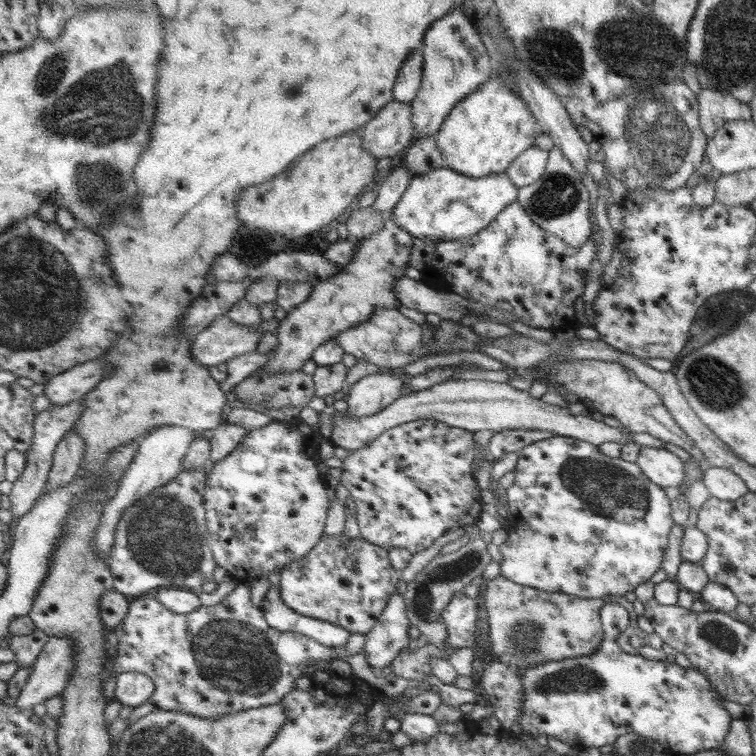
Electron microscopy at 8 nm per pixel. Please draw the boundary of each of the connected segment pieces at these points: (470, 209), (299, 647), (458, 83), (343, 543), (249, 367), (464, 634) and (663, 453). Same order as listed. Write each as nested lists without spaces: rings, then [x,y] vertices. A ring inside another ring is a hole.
[[[447,167],[431,170],[424,174],[415,174],[401,201],[392,210],[393,218],[401,228],[405,228],[416,240],[447,241],[465,240],[468,236],[479,235],[485,230],[509,205],[517,202],[520,189],[506,176],[505,173],[476,178],[461,175]]]
[[[240,582],[237,589],[219,604],[203,605],[189,614],[173,612],[155,597],[139,597],[130,604],[129,615],[121,625],[114,628],[119,638],[114,671],[117,674],[144,673],[156,684],[152,698],[132,708],[128,717],[130,725],[155,710],[183,711],[205,719],[215,719],[219,715],[277,704],[295,689],[297,678],[306,676],[303,674],[305,668],[311,666],[319,670],[332,660],[337,660],[333,648],[309,636],[271,628],[263,609],[253,606],[251,602],[253,587],[252,584]]]
[[[463,6],[437,20],[425,34],[424,40],[424,77],[421,90],[417,98],[409,106],[412,111],[413,124],[415,124],[414,141],[435,137],[444,126],[445,120],[453,108],[465,100],[473,92],[491,80],[493,68],[489,66],[491,60],[480,32],[477,31],[475,20],[466,16]]]
[[[325,534],[319,544],[304,559],[294,561],[282,568],[279,590],[285,605],[302,615],[317,617],[349,629],[352,633],[366,635],[380,621],[381,613],[388,608],[392,597],[397,593],[397,584],[402,572],[395,570],[390,561],[389,550],[364,539],[353,539],[343,534]]]
[[[258,351],[233,357],[226,362],[228,375],[224,381],[220,381],[220,387],[226,393],[235,390],[240,382],[247,380],[251,374],[255,374],[255,372],[265,367],[269,359],[271,359],[271,356],[268,353],[259,353]]]
[[[464,593],[457,595],[447,609],[443,610],[443,619],[447,623],[449,640],[453,647],[473,647],[477,636],[477,611],[479,599],[468,598]]]
[[[641,447],[634,463],[643,476],[661,488],[678,487],[685,475],[681,459],[663,447]]]

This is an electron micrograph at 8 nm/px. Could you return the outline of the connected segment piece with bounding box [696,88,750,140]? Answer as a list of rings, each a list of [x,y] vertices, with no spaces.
[[[700,88],[697,92],[699,128],[705,140],[729,120],[750,120],[750,111],[745,102],[729,93]]]

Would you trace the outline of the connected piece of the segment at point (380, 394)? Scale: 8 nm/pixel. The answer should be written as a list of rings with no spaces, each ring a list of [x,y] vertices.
[[[379,370],[379,372],[361,377],[351,385],[346,396],[348,408],[345,410],[351,418],[365,418],[379,414],[391,403],[403,396],[401,388],[407,378],[398,370]]]

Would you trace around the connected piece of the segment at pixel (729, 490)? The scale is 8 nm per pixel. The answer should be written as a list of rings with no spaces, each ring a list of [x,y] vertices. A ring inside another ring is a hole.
[[[707,466],[702,472],[701,482],[710,496],[719,500],[734,501],[748,491],[741,478],[723,467]]]

